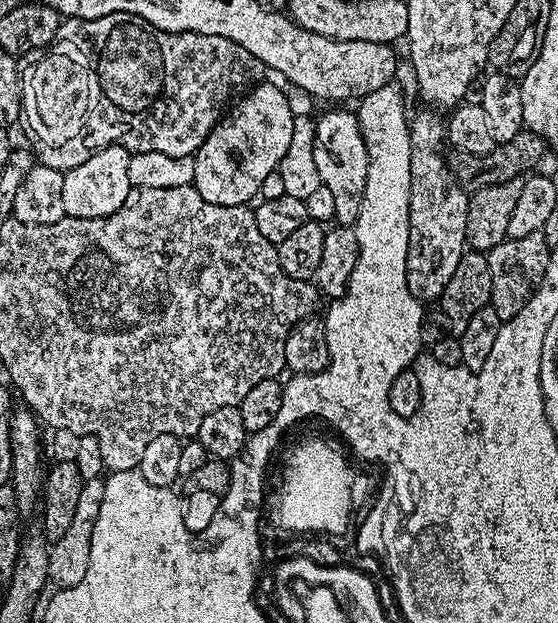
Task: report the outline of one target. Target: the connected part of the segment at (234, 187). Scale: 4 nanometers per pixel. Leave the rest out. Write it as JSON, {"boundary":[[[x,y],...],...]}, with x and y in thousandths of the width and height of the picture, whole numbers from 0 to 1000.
{"boundary":[[[482,128],[428,156],[346,249],[344,295],[358,315],[389,331],[439,331],[450,323],[446,318],[461,319],[473,287],[498,271],[509,244],[516,244],[529,188],[530,178],[520,172],[511,148]]]}

